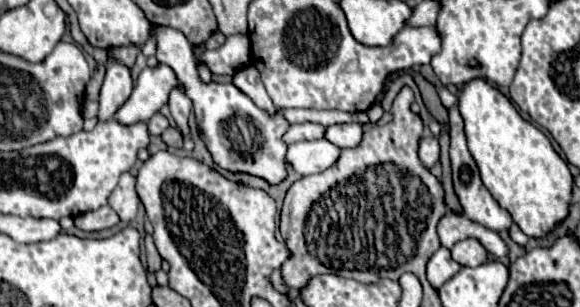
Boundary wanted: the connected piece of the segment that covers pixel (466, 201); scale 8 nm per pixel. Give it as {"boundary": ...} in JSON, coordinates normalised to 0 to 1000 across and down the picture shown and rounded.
{"boundary":[[[788,404],[778,410],[778,489],[774,489],[774,502],[778,502],[778,541],[781,541],[784,632],[788,632],[791,658],[795,658],[795,671],[798,671],[802,704],[812,710],[816,723],[826,723],[826,730],[853,749],[853,756],[874,749],[881,736],[881,723],[884,723],[881,697],[871,678],[864,678],[853,658],[853,645],[843,632],[843,619],[833,606],[833,593],[826,580],[826,547],[822,547],[822,534],[819,534],[812,495],[809,495],[809,482],[805,482],[805,456],[802,456],[802,430],[798,430],[795,404],[791,410]]]}

